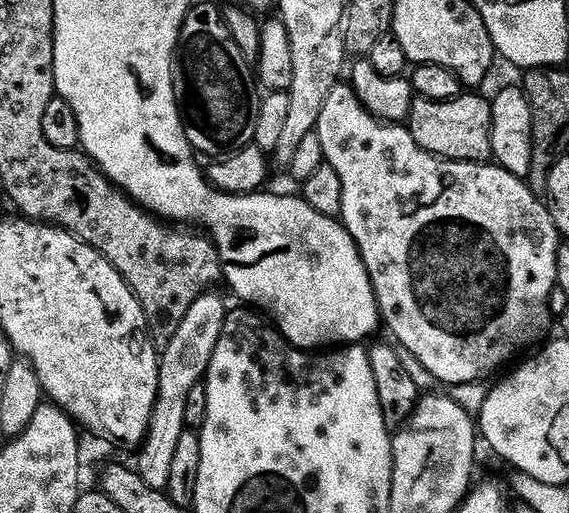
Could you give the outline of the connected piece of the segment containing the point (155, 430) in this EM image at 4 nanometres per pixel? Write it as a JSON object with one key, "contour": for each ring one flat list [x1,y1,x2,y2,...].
{"contour":[[217,292,200,294,187,308,187,316,183,316,180,324,168,335,169,343,160,351,157,363,157,395,149,417,149,427,145,430,145,440,136,451,137,475,145,483,156,490,165,490,171,473,171,460,174,459,175,448,178,447,179,436,187,430,185,413,187,412,187,396,195,384,202,381,205,370,209,367,211,352,215,352,215,344,223,332,227,305]]}

